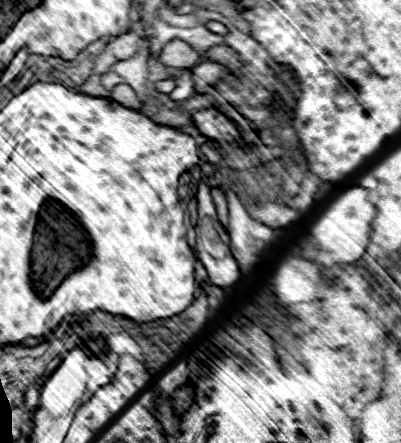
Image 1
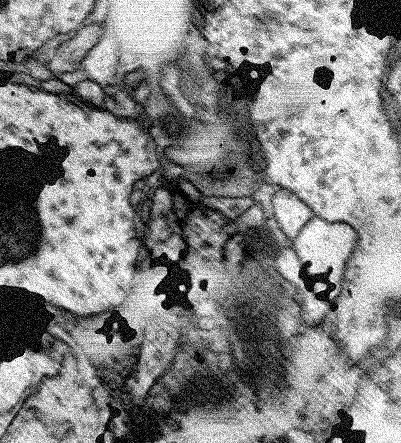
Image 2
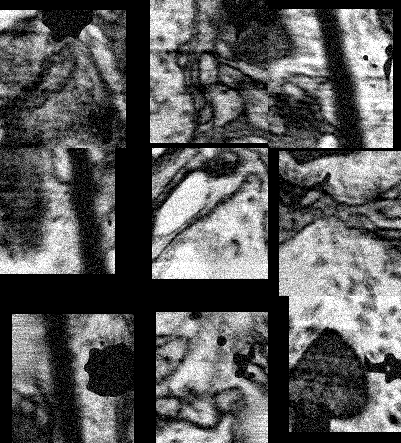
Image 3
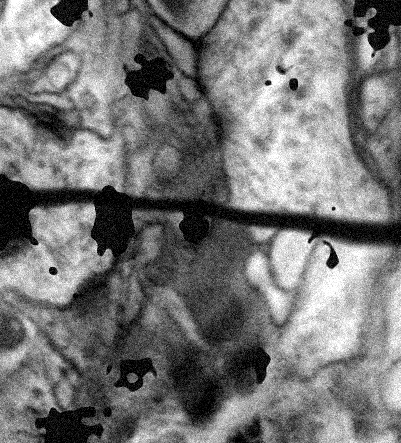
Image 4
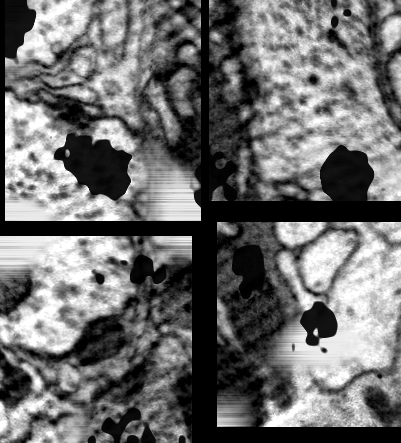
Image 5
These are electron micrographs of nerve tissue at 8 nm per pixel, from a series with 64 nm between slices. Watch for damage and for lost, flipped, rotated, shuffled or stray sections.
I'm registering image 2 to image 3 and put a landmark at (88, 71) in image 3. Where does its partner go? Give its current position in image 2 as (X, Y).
(191, 342)

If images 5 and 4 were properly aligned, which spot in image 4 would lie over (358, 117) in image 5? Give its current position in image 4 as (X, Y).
(322, 148)

